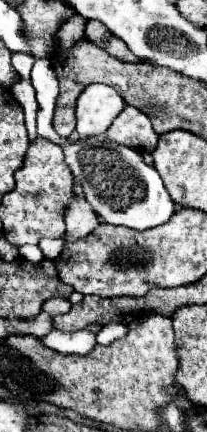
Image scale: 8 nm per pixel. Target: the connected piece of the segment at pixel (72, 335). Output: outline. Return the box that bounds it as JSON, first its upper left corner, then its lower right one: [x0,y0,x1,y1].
[42,324,100,356]

